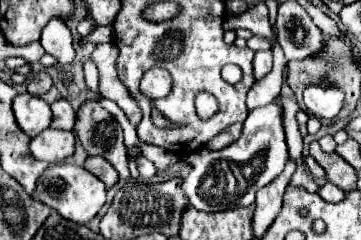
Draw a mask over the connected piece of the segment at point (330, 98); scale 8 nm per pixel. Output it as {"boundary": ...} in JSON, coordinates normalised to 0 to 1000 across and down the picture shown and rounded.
{"boundary":[[[856,358],[839,383],[839,425],[850,458],[895,500],[922,500],[939,458],[950,450],[956,392],[939,367],[895,367],[895,358]]]}

